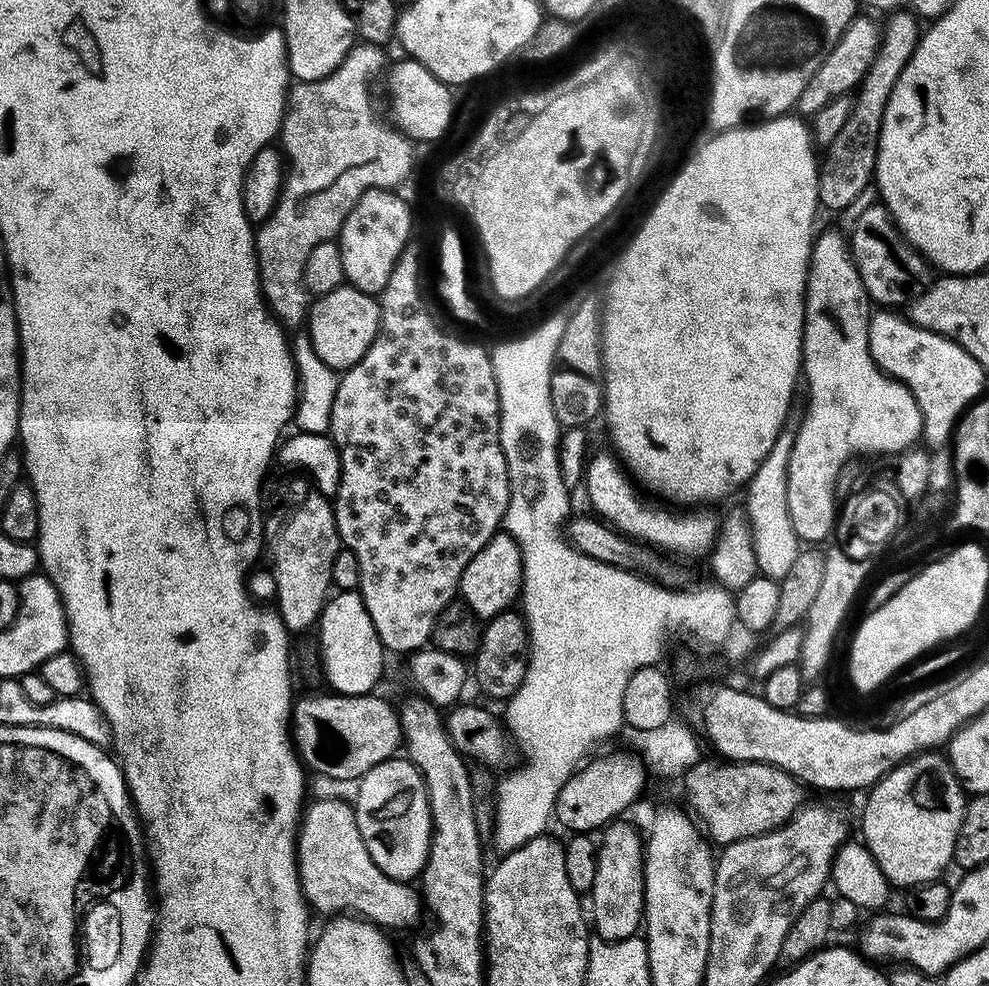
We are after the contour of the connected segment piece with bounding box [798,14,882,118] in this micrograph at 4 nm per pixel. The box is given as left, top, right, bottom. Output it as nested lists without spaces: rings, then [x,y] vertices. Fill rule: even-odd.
[[[864,14],[857,15],[855,20],[846,26],[842,38],[838,38],[835,46],[822,58],[822,66],[814,70],[810,82],[806,82],[806,90],[802,90],[798,112],[801,117],[810,118],[826,102],[834,102],[834,98],[848,96],[853,90],[859,88],[861,80],[876,57],[876,46],[880,43],[882,28],[879,23],[875,24],[870,17]]]

